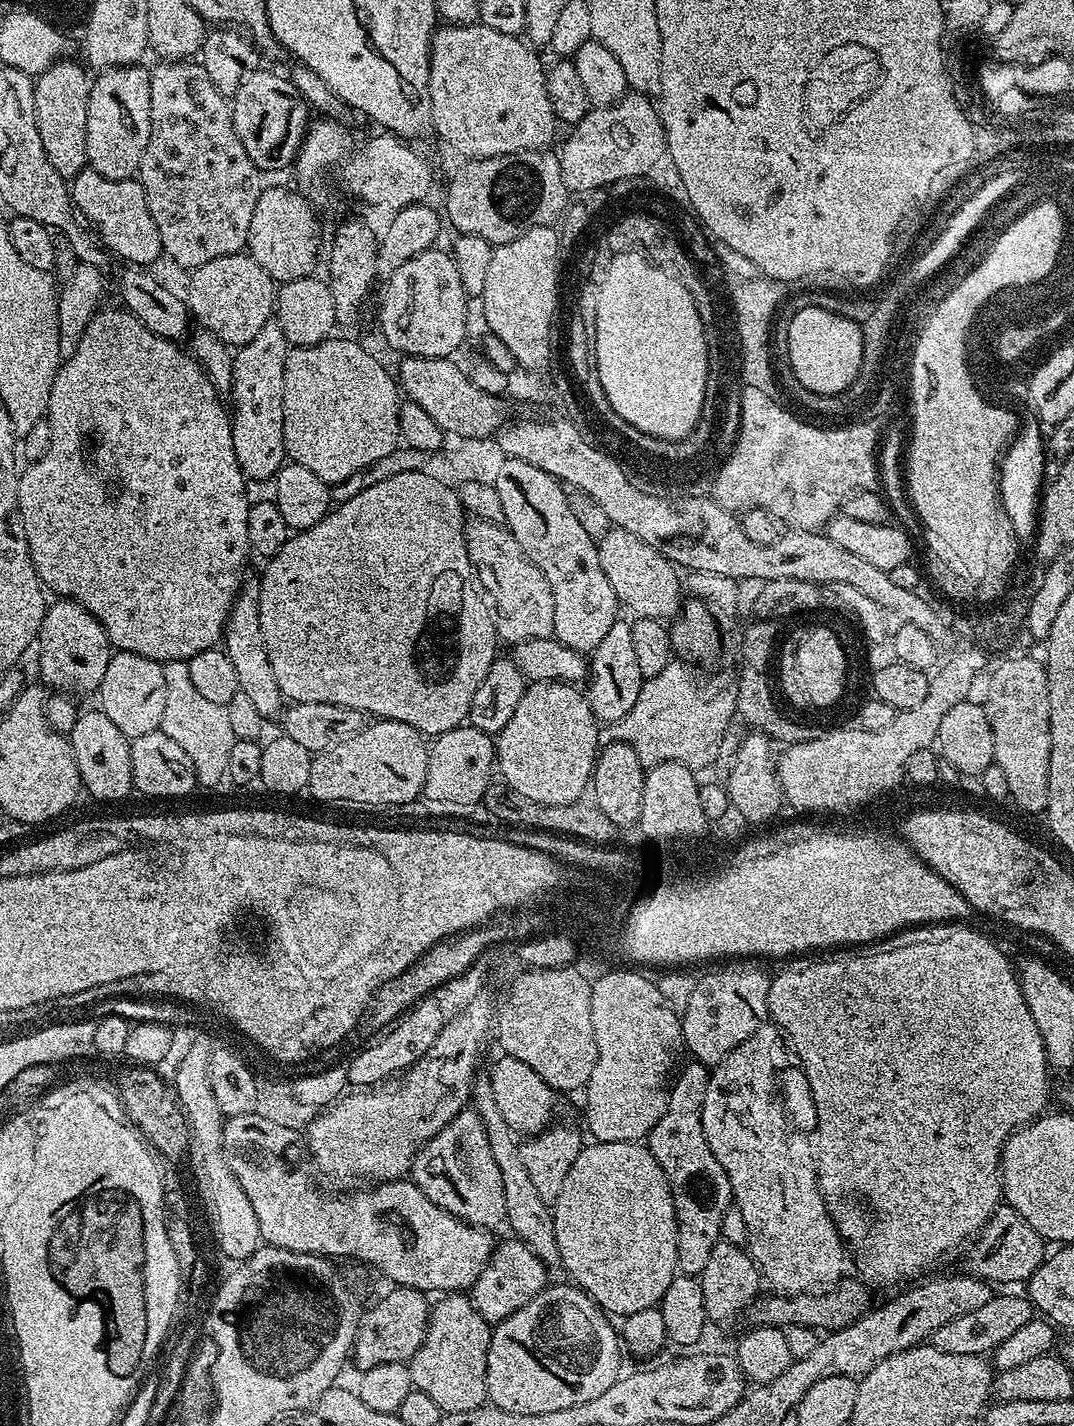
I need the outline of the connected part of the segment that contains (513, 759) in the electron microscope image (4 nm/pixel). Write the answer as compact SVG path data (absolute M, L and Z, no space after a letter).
M572 674L535 677L528 685L526 698L522 698L518 718L514 718L503 737L505 740L502 752L503 755L504 752L508 755L508 764L512 767L513 778L516 779L515 787L527 796L546 798L547 801L575 801L596 768L596 751L600 748L602 725L589 685L574 677Z

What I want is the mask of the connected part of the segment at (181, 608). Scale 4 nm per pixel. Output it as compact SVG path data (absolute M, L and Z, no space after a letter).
M121 298L103 299L90 316L89 325L86 326L86 332L82 336L82 342L75 353L74 358L66 358L61 364L58 374L54 378L54 386L51 387L50 398L47 399L47 408L44 411L44 419L42 421L48 430L48 446L43 455L33 460L27 461L16 474L16 520L20 523L20 533L24 536L24 543L28 546L28 561L32 566L32 577L43 595L46 597L47 603L52 604L69 604L69 609L82 613L91 623L96 624L101 632L104 640L107 641L109 649L117 657L131 658L133 660L145 660L151 664L157 664L169 670L187 670L194 662L198 662L207 656L223 655L233 647L236 640L236 620L238 614L246 600L252 587L257 587L257 580L254 578L256 574L261 573L262 557L260 555L260 547L258 546L256 534L256 509L258 507L258 490L250 482L250 474L246 474L246 462L242 454L240 442L240 427L238 426L238 418L236 417L236 407L233 405L233 398L229 383L222 380L221 374L194 348L187 344L188 340L184 338L171 337L169 335L161 335L157 330L147 324L147 321L141 319L137 312L127 306Z

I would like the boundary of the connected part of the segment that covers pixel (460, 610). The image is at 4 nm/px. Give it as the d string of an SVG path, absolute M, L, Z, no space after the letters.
M400 474L397 480L388 480L385 484L362 493L357 500L352 500L349 504L347 501L320 532L297 535L292 545L269 563L272 564L269 568L267 565L268 577L264 582L262 580L262 615L266 622L270 650L274 650L278 678L282 678L282 686L286 686L293 700L304 706L345 704L369 708L375 712L383 712L388 718L397 716L400 719L397 721L407 722L420 730L456 730L471 717L474 702L482 690L482 682L486 682L486 674L494 670L496 661L502 656L502 612L498 604L496 608L496 596L492 593L491 586L484 581L484 576L480 573L481 561L473 552L472 543L468 541L470 505L464 501L455 483L447 484L438 477L436 474Z

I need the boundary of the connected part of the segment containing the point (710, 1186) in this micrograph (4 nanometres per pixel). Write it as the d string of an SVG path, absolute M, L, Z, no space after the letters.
M702 1054L691 1055L685 1058L680 1069L675 1069L664 1105L650 1126L646 1143L654 1158L662 1162L666 1178L670 1178L678 1214L676 1263L683 1271L699 1273L702 1262L706 1262L706 1254L710 1254L710 1250L720 1243L722 1222L733 1211L736 1191L731 1178L718 1162L702 1126L706 1086L710 1086L713 1063Z

